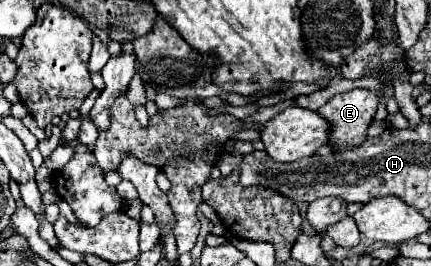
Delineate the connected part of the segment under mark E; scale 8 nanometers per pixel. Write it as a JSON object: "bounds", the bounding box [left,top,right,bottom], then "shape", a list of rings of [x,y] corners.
{"bounds":[317,89,377,151],"shape":[[[353,89],[349,93],[337,93],[323,107],[317,109],[331,125],[329,145],[335,151],[345,147],[357,147],[365,141],[367,129],[373,123],[377,111],[377,95],[369,89]]]}

